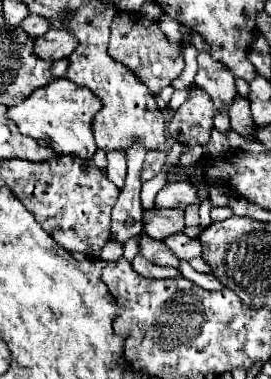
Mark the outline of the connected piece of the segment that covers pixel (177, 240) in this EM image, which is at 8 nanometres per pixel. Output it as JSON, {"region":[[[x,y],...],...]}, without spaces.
{"region":[[[175,233],[173,237],[165,237],[163,243],[173,251],[175,257],[185,259],[185,261],[189,261],[191,257],[201,255],[201,243],[197,239],[187,237],[185,233]]]}

